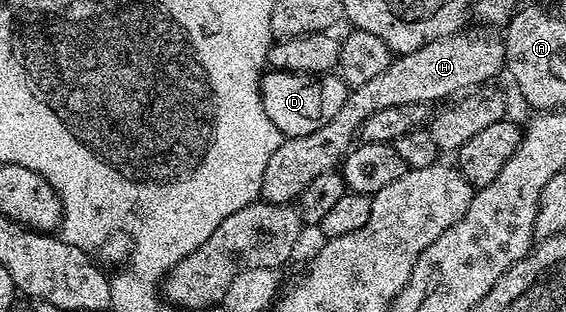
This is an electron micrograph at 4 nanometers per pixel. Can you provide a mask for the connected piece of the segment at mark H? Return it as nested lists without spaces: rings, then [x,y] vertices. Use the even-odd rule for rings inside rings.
[[[476,28],[455,32],[449,37],[430,42],[429,45],[422,46],[421,49],[417,49],[413,53],[396,56],[383,73],[348,92],[345,104],[341,105],[340,112],[329,121],[328,125],[323,125],[321,129],[306,134],[305,137],[284,138],[283,143],[277,147],[276,152],[273,153],[272,157],[269,157],[269,162],[265,165],[262,198],[269,203],[290,203],[298,200],[303,191],[309,189],[309,185],[313,185],[313,181],[317,181],[317,177],[321,177],[321,173],[334,171],[342,164],[344,157],[356,142],[361,125],[378,110],[387,109],[392,105],[417,103],[429,105],[434,103],[433,101],[443,98],[446,100],[492,82],[491,79],[499,71],[501,73],[506,66],[505,43],[498,34],[491,32],[488,28]]]

